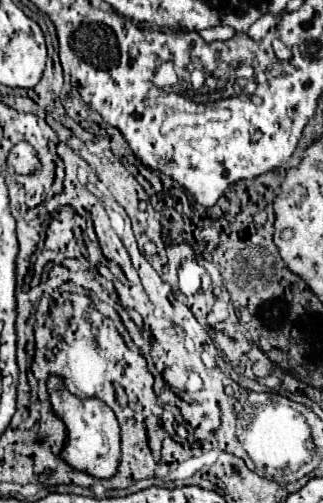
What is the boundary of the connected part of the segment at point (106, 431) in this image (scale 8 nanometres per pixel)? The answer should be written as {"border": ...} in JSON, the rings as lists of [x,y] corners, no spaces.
{"border":[[[50,386],[50,400],[58,416],[62,416],[68,428],[66,448],[62,450],[62,458],[74,468],[88,472],[94,478],[112,478],[118,470],[120,460],[120,426],[114,412],[102,402],[94,398],[78,400],[66,390],[52,390]]]}

